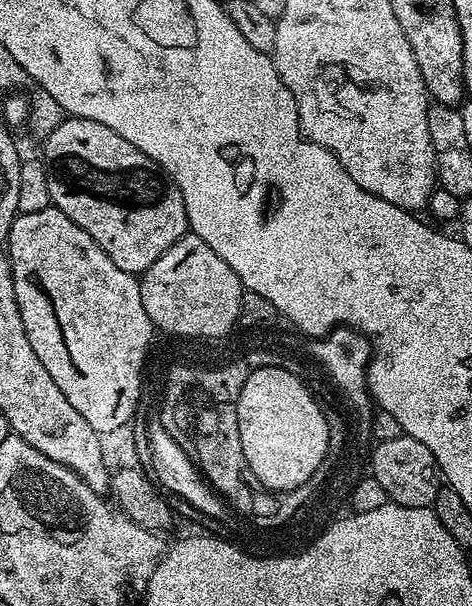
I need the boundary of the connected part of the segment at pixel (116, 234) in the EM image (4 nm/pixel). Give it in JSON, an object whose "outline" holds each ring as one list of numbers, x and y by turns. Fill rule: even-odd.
{"outline":[[65,117,64,122,43,139,42,146,52,205,66,212,82,232,90,232,94,244,98,244,122,272,143,275,166,248,189,233,186,204,182,204,180,189,146,152,138,152,130,140,122,140,122,136,106,128,106,124]]}

